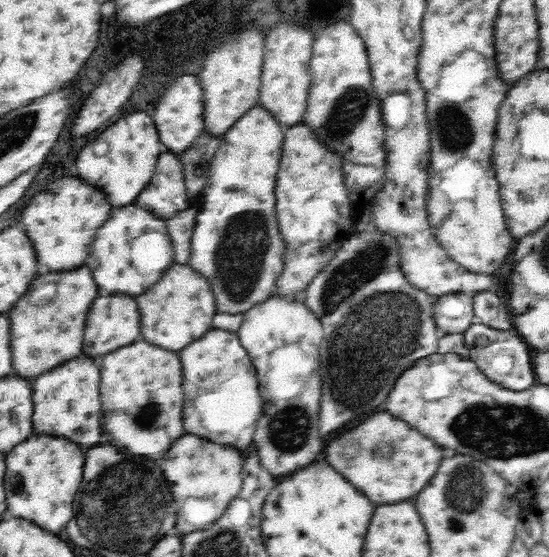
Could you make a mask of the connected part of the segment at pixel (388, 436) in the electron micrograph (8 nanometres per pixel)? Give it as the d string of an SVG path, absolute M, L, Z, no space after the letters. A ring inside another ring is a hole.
M379 412L367 418L357 428L333 438L327 446L325 458L337 472L343 472L343 476L347 476L347 480L351 480L355 488L363 490L365 496L375 504L395 504L417 496L427 486L427 482L435 476L439 464L442 463L443 448L437 446L433 440L421 436L417 430L409 428L407 422L393 418L387 412ZM375 442L389 442L393 446L393 456L388 461L373 457L371 448L375 448ZM349 447L359 449L359 452L355 456L348 456L346 450Z

